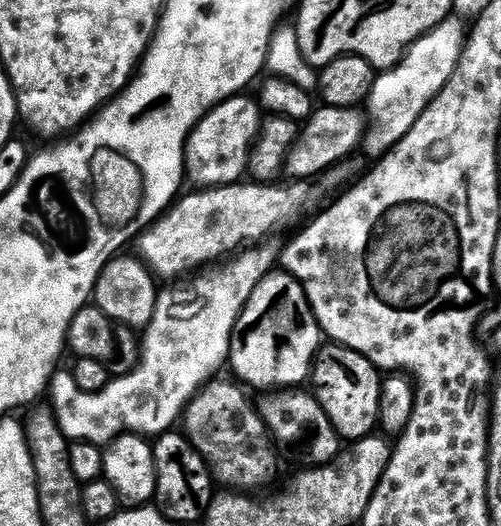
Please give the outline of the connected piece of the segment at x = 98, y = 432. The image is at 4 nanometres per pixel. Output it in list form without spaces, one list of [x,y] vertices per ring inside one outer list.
[[[272,243],[247,248],[235,258],[237,261],[233,265],[217,273],[208,273],[181,289],[161,292],[156,298],[154,319],[142,335],[144,347],[140,367],[118,379],[109,380],[102,391],[84,392],[74,383],[71,372],[57,372],[50,383],[50,397],[52,393],[52,409],[64,436],[70,441],[86,441],[102,447],[111,444],[125,431],[143,437],[157,437],[169,432],[196,394],[219,374],[217,372],[223,364],[227,364],[232,351],[232,332],[250,295],[254,295],[254,287],[258,287],[258,283],[277,268],[278,249],[268,244]]]

